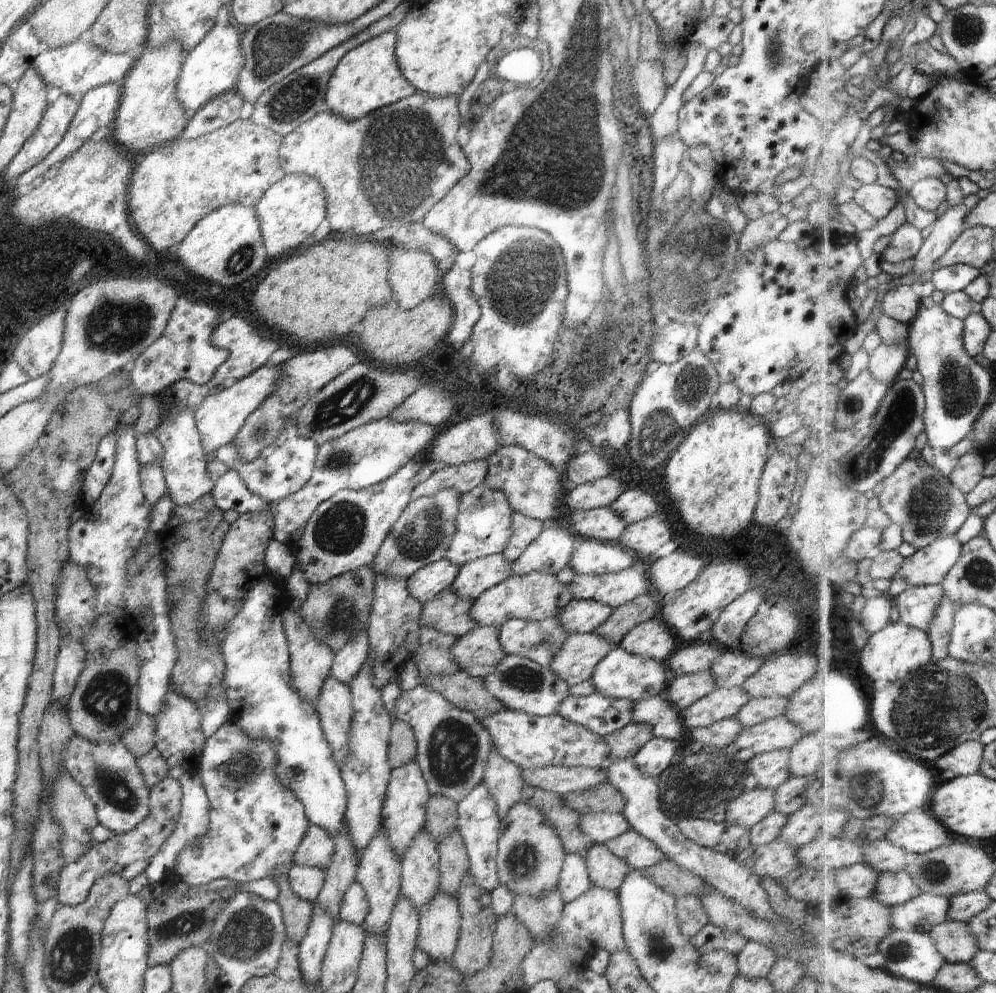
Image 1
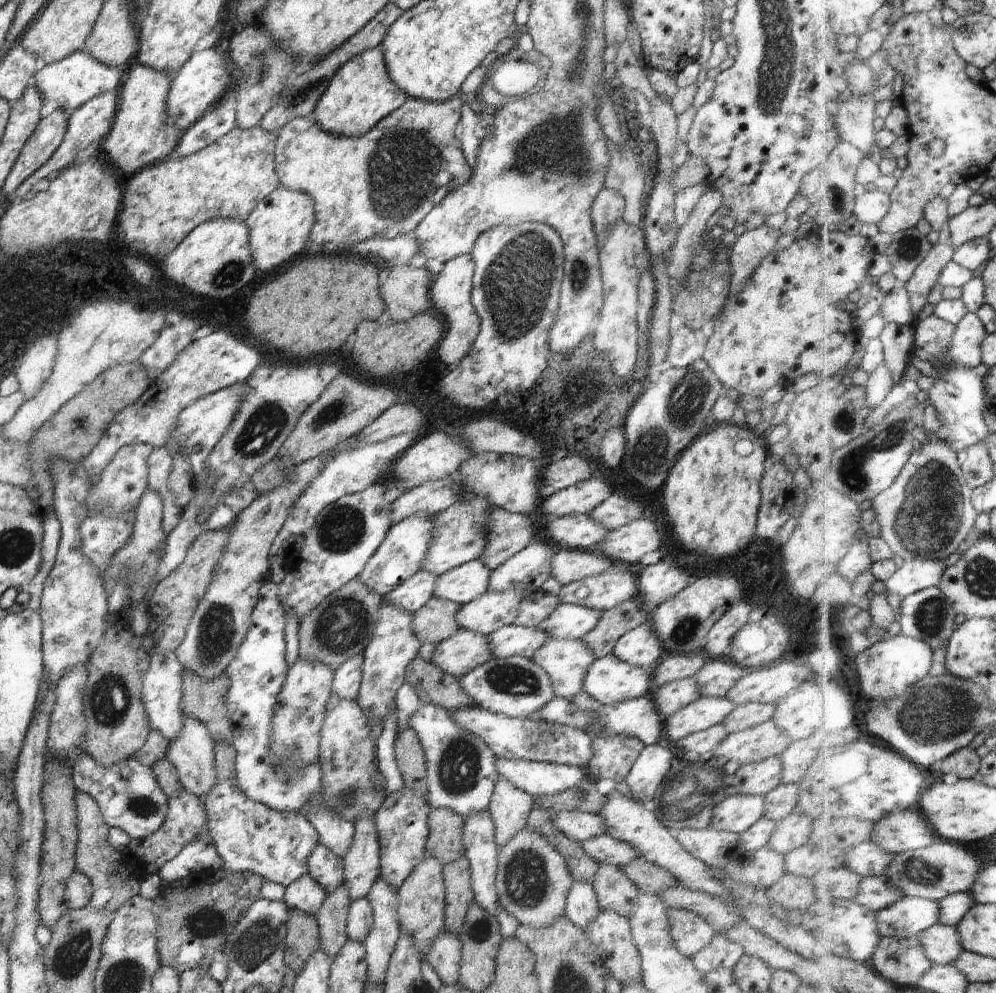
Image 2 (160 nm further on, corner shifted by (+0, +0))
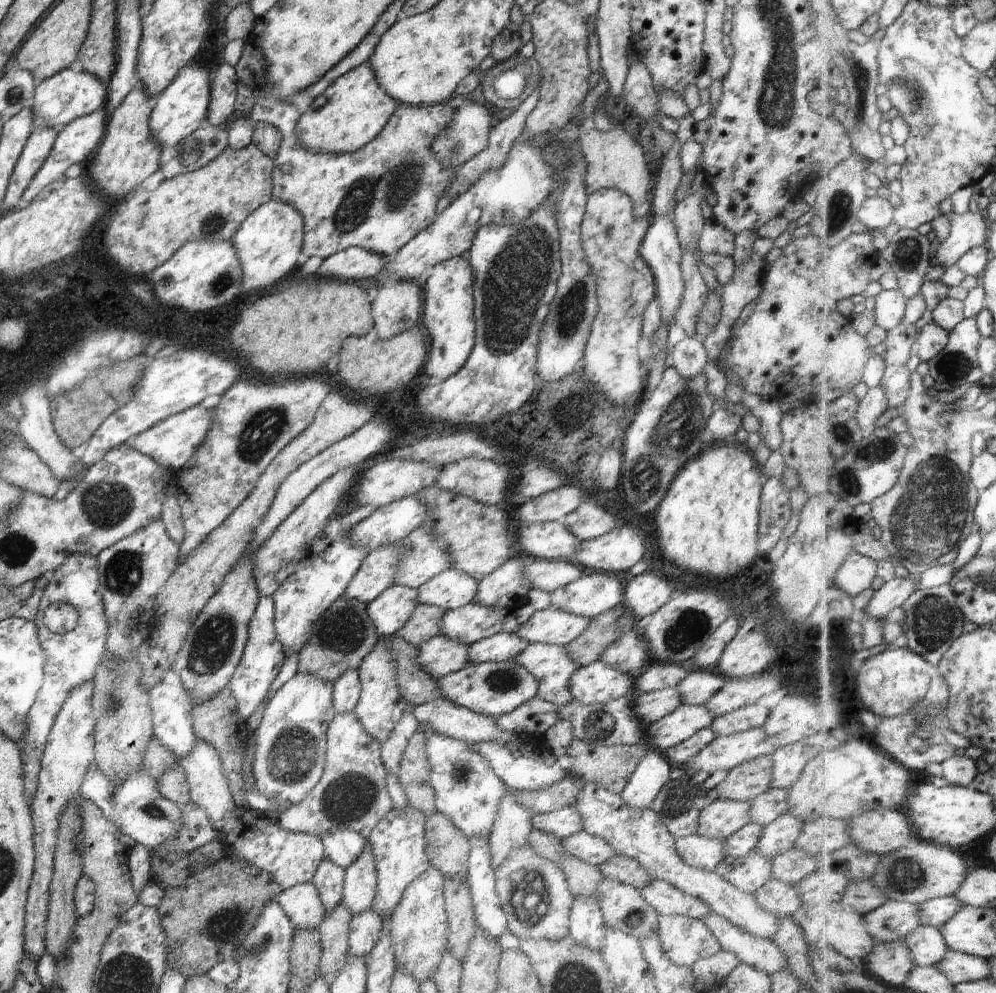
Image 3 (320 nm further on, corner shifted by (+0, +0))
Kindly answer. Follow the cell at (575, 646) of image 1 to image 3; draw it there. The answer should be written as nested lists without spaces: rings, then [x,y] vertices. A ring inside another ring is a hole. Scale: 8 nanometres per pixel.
[[[528,643],[514,662],[536,677],[536,697],[561,707],[573,700],[569,684],[578,664],[568,656],[565,646],[550,643]]]

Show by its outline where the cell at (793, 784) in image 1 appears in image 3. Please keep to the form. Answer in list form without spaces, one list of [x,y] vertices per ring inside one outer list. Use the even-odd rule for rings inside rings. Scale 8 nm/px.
[[[766,790],[751,802],[751,823],[764,827],[771,824],[772,820],[776,820],[788,808],[788,792],[786,790]]]

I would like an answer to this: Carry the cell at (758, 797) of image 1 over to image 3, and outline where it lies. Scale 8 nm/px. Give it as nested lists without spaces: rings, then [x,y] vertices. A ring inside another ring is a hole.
[[[719,800],[699,814],[697,835],[725,839],[751,823],[751,801]]]

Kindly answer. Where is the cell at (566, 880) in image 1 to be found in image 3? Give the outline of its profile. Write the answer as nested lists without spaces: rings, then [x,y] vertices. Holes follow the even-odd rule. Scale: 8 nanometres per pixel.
[[[574,897],[569,917],[569,935],[574,938],[576,944],[582,944],[600,953],[606,930],[607,925],[596,897]]]

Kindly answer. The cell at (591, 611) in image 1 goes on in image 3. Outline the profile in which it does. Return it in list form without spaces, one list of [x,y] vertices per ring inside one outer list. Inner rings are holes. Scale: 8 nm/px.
[[[554,605],[535,611],[515,632],[529,643],[565,646],[589,627],[590,619],[557,609]]]

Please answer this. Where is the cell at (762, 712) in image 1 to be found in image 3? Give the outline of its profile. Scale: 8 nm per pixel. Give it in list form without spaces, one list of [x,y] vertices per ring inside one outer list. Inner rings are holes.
[[[758,704],[743,706],[725,715],[714,717],[709,729],[717,737],[727,737],[753,728],[760,728],[768,718],[768,710]]]

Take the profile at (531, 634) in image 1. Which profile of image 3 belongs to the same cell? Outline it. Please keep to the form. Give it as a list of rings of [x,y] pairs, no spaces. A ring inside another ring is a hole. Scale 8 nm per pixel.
[[[498,633],[491,637],[467,645],[467,657],[470,664],[501,663],[513,660],[528,646],[528,641],[516,633]]]

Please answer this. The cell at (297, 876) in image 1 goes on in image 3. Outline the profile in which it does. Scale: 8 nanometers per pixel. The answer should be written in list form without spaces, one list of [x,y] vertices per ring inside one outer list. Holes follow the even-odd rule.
[[[311,882],[282,890],[274,899],[295,928],[317,928],[327,912],[320,894]]]

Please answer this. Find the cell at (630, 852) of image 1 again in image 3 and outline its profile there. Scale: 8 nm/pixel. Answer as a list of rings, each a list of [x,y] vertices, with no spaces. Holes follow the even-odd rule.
[[[585,831],[568,836],[562,841],[562,847],[564,852],[573,858],[580,858],[583,862],[598,867],[616,856],[610,844],[606,844],[602,838],[591,836]]]

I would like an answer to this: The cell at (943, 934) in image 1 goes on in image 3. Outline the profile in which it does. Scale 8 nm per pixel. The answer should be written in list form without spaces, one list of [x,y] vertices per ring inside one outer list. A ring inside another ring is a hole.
[[[931,925],[916,928],[905,942],[911,947],[917,964],[922,967],[939,966],[951,950],[941,930]]]

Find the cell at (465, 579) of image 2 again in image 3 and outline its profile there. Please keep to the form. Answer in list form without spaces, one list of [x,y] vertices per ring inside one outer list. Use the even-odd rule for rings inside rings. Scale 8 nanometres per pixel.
[[[446,569],[429,578],[417,588],[418,602],[436,605],[445,611],[453,611],[472,603],[478,590],[478,581],[465,572]]]

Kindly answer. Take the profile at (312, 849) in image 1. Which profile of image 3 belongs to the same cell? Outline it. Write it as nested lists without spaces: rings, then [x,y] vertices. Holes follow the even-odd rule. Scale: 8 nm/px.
[[[327,857],[322,858],[322,862],[318,864],[318,868],[312,876],[311,884],[314,884],[318,890],[320,900],[327,912],[334,910],[342,901],[344,880],[345,869],[334,864]]]

